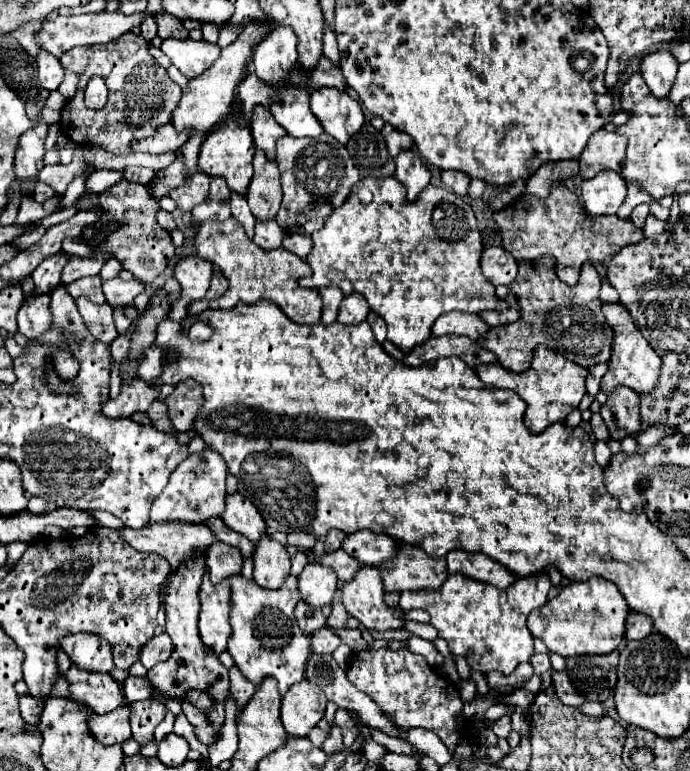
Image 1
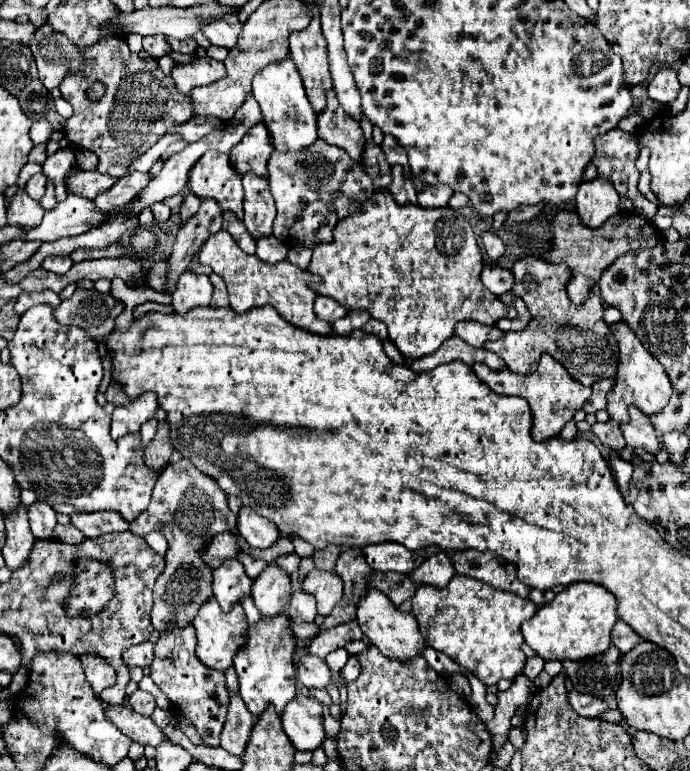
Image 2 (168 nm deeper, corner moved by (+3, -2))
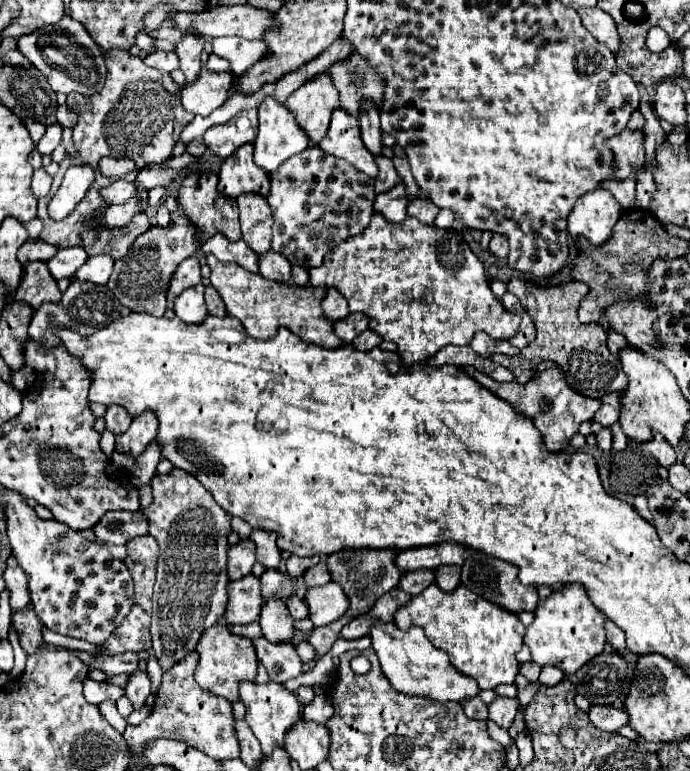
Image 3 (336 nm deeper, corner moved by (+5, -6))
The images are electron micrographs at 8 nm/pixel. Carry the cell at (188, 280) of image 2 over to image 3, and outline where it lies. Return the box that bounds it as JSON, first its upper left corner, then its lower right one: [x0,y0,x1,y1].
[174,284,208,324]

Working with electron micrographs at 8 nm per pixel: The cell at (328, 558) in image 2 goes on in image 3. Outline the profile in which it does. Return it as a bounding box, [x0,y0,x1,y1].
[304,560,330,588]

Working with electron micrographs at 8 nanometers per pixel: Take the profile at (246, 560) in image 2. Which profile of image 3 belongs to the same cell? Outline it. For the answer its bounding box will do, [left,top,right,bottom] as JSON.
[260,570,294,598]

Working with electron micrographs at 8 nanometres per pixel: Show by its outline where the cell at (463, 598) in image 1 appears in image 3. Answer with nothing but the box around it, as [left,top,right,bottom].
[394,584,526,690]

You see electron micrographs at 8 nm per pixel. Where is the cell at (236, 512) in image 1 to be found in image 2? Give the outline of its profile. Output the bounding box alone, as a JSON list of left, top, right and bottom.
[238,508,278,548]

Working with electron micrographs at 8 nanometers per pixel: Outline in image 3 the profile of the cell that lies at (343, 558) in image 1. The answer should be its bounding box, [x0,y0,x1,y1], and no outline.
[400,572,434,596]

